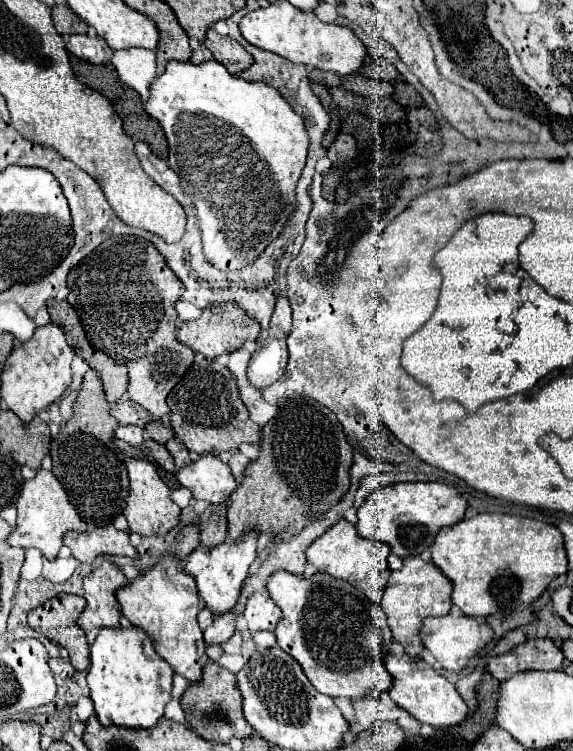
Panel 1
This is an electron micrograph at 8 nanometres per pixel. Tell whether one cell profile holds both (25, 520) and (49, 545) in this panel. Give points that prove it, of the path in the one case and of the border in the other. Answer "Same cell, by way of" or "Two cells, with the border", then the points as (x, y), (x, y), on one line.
Same cell, by way of (37, 524)

